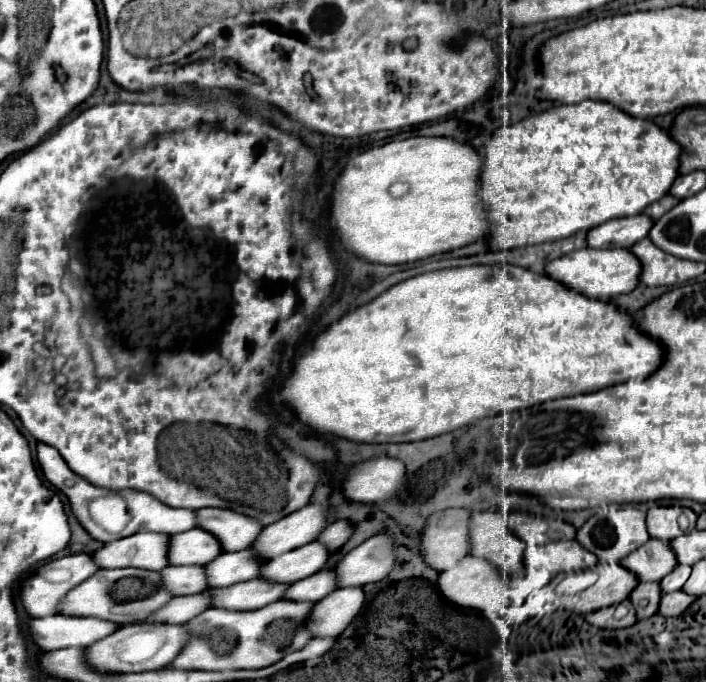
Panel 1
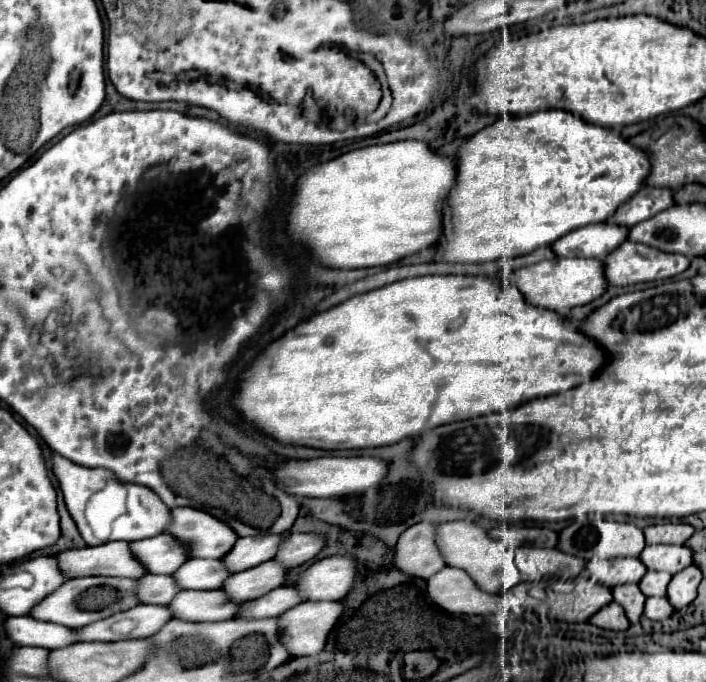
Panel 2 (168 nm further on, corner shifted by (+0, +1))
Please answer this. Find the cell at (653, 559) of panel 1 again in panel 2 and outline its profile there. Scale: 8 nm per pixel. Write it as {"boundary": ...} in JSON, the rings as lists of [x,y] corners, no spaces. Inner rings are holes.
{"boundary":[[[620,557],[620,559],[608,559],[602,567],[590,573],[590,579],[606,585],[616,587],[622,583],[638,583],[640,577],[644,577],[646,567],[640,563],[638,557]]]}

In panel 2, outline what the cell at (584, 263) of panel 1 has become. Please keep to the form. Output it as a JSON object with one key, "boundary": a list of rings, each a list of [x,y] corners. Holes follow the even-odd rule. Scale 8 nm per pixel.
{"boundary":[[[550,259],[536,265],[522,267],[510,275],[510,285],[516,287],[524,301],[534,307],[550,309],[550,311],[566,311],[578,305],[586,305],[604,293],[604,269],[600,259]]]}

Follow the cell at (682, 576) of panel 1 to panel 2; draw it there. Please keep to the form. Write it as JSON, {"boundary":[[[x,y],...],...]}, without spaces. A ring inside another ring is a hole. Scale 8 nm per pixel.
{"boundary":[[[648,571],[642,579],[640,579],[640,583],[638,583],[638,587],[640,587],[640,591],[646,595],[646,597],[652,597],[652,595],[666,595],[666,585],[670,583],[670,573],[662,573],[662,571]]]}

